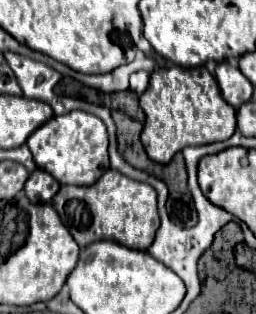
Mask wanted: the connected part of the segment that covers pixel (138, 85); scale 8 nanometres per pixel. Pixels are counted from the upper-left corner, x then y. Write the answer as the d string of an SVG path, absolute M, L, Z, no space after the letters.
M138 71L138 73L134 73L134 75L130 77L130 89L136 91L136 93L140 95L142 91L146 91L146 87L148 87L148 79L150 79L150 75L148 75L146 71Z

